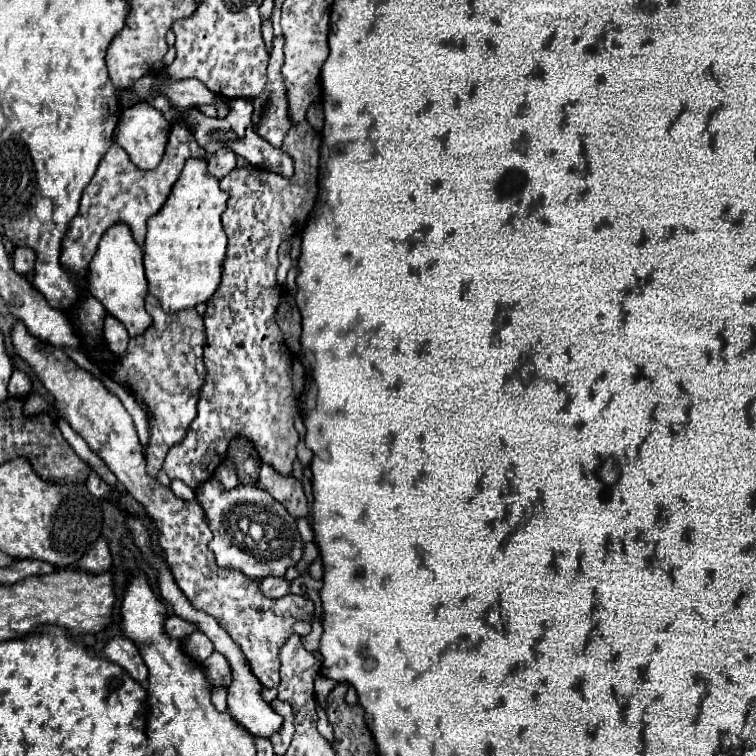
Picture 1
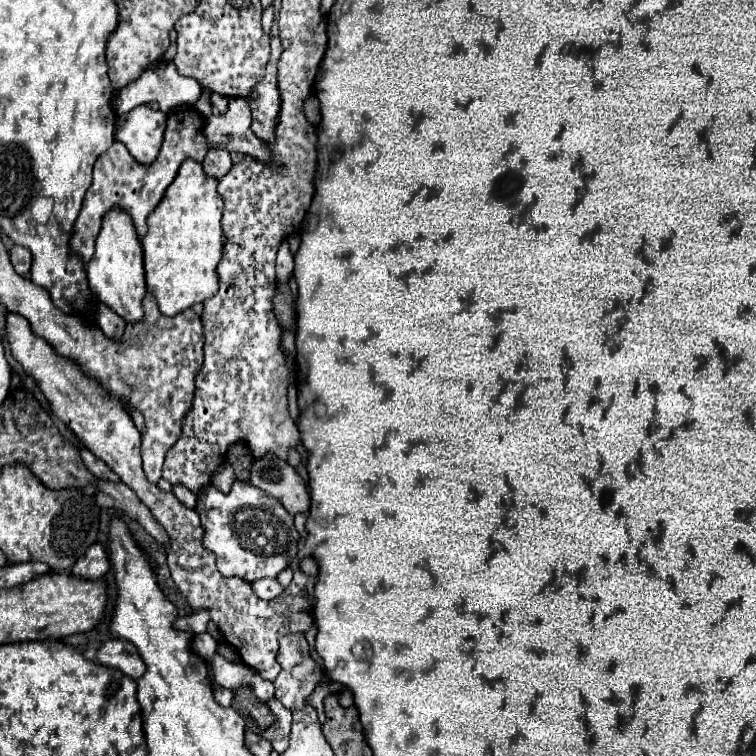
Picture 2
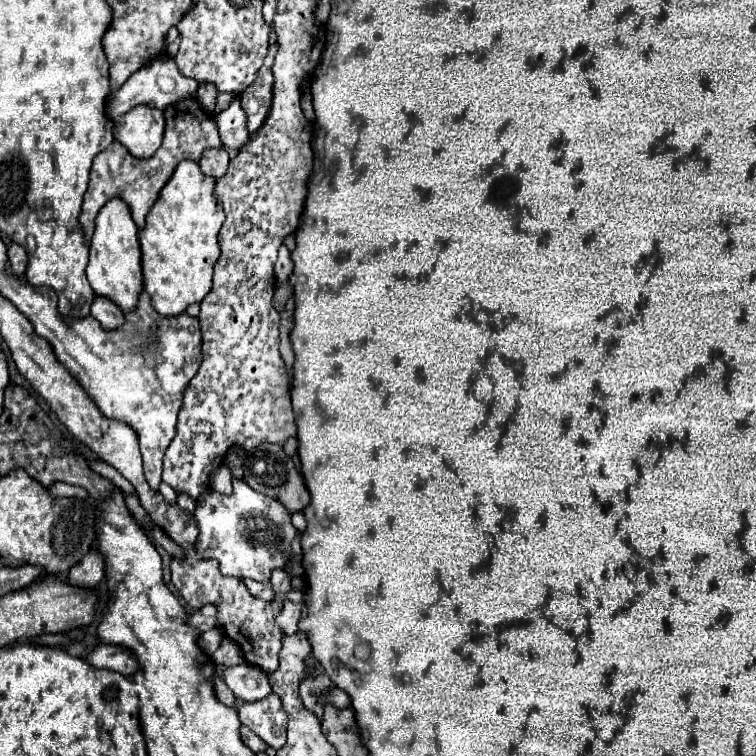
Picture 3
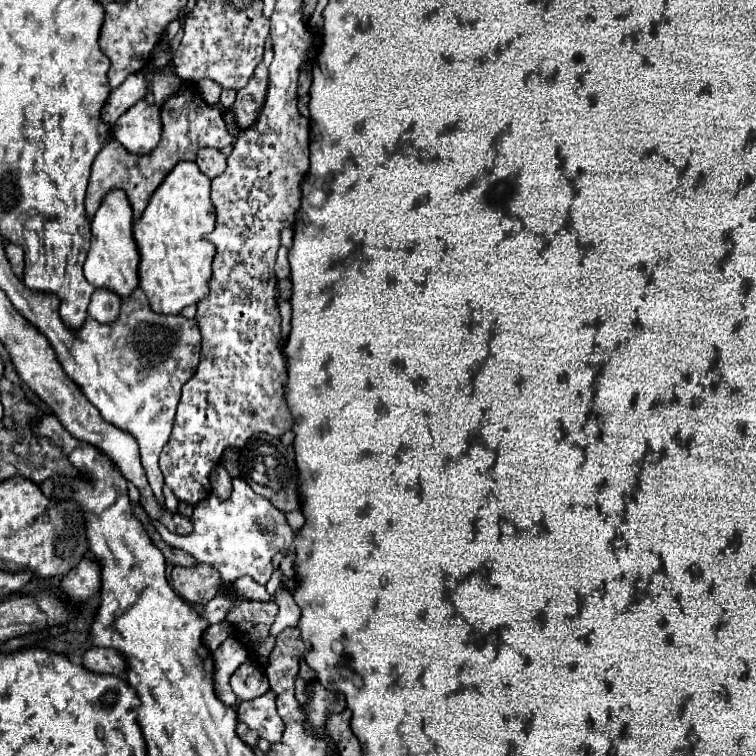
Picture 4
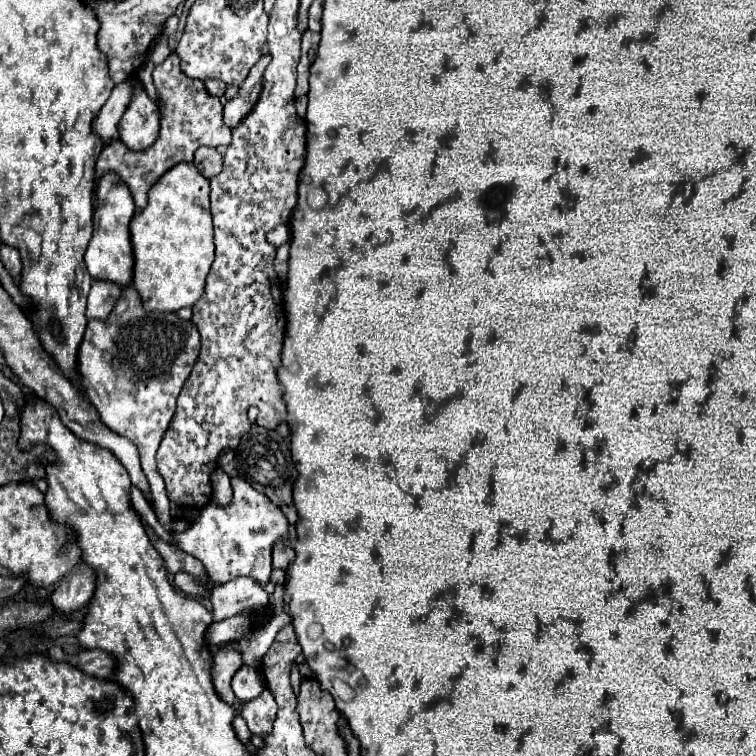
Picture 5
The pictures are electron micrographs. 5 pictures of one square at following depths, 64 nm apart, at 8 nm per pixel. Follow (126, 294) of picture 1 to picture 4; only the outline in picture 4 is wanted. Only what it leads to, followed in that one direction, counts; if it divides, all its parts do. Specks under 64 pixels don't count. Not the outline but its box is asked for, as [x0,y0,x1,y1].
[84,188,138,296]

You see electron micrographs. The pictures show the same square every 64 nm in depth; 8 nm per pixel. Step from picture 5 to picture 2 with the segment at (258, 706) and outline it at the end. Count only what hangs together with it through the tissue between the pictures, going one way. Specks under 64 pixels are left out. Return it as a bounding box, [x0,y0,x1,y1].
[244,698,290,754]

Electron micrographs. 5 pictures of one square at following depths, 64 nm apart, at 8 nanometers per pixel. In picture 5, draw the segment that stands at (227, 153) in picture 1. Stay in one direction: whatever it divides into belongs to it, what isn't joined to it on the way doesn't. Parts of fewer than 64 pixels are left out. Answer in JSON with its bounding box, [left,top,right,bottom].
[194,146,222,178]

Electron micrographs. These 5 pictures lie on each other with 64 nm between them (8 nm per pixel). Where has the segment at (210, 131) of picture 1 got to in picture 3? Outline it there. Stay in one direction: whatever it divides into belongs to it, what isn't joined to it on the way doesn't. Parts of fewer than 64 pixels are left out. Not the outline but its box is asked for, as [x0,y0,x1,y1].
[216,98,248,148]

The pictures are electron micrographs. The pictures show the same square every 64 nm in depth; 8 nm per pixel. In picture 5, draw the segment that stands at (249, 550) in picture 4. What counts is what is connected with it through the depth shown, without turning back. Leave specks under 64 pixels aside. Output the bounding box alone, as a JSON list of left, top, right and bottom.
[130,476,288,584]

